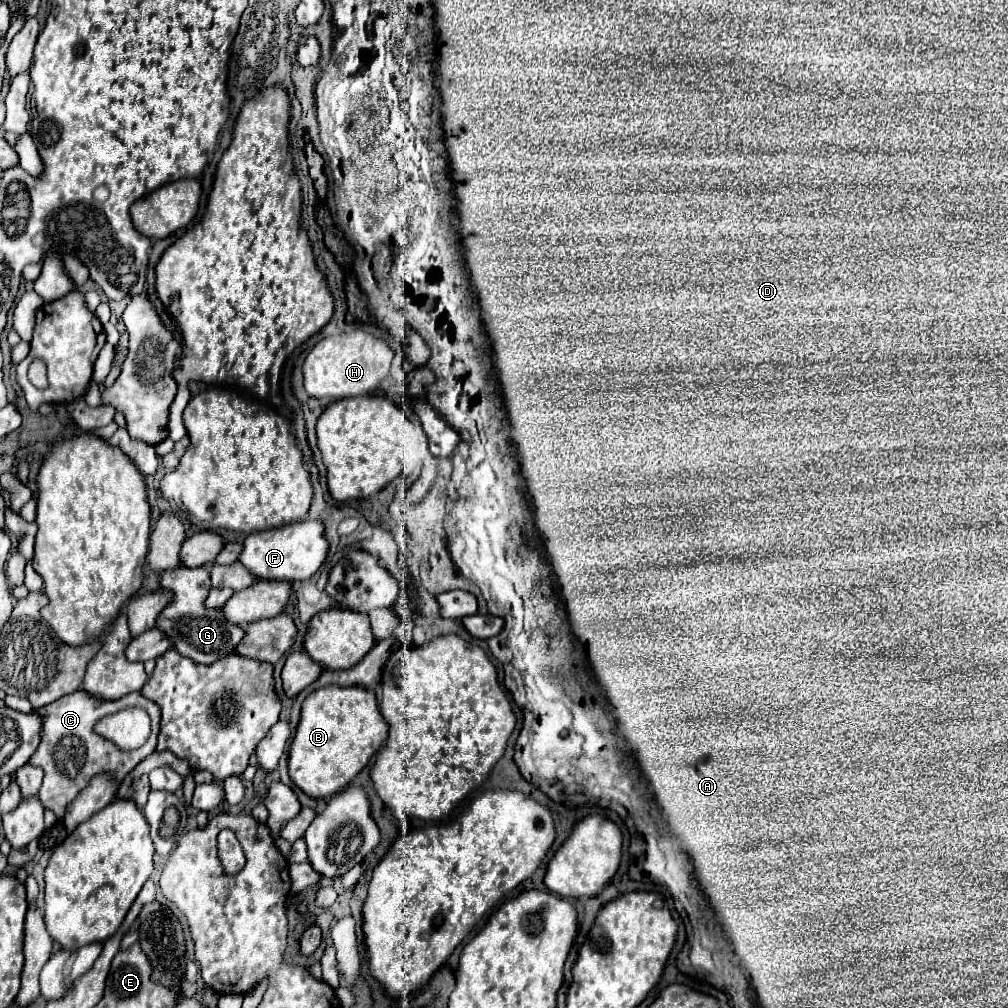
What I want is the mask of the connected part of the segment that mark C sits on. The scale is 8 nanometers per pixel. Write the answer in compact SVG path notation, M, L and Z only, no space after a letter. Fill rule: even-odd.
M79 689L37 711L43 717L43 731L41 731L41 743L39 743L37 751L31 755L29 763L35 767L41 767L45 771L39 799L47 811L55 813L57 819L61 819L65 815L65 807L75 799L75 795L87 785L87 781L93 775L107 771L107 773L115 775L117 781L123 781L123 777L129 771L133 771L133 767L137 767L137 763L141 763L145 757L149 757L157 745L160 709L153 701L145 699L141 693L131 693L121 699L107 701L107 699L99 699L95 695L87 695L87 691ZM125 707L143 707L151 717L151 735L149 735L147 743L135 751L121 751L111 741L107 741L95 733L95 725L101 721L101 717L117 713Z

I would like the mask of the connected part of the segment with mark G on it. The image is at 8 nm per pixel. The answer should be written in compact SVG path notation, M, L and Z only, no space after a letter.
M179 567L175 571L165 571L161 575L161 587L171 587L171 591L175 593L175 601L163 609L157 619L157 627L165 631L165 635L171 639L181 655L193 659L195 663L211 665L227 653L235 653L235 647L245 637L245 631L239 625L229 623L221 609L205 607L205 595L209 595L211 591L207 567Z

